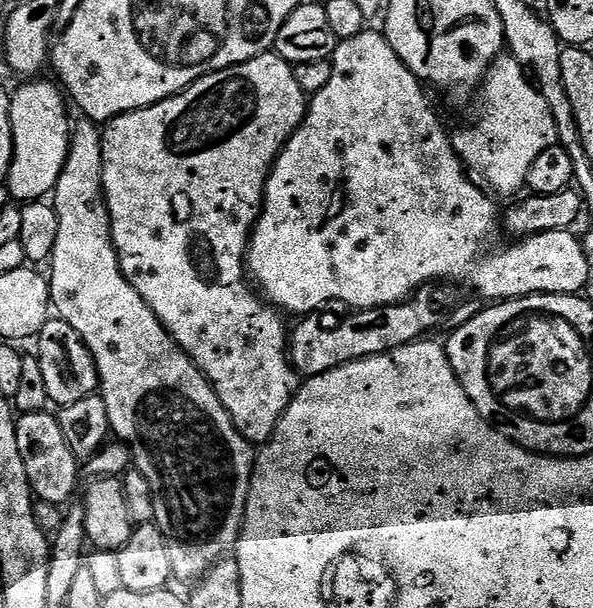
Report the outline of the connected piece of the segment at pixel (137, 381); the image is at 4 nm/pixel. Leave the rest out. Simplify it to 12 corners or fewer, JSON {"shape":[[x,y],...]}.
{"shape":[[97,122],[54,190],[52,304],[152,485],[172,576],[235,550],[254,449],[126,279]]}

